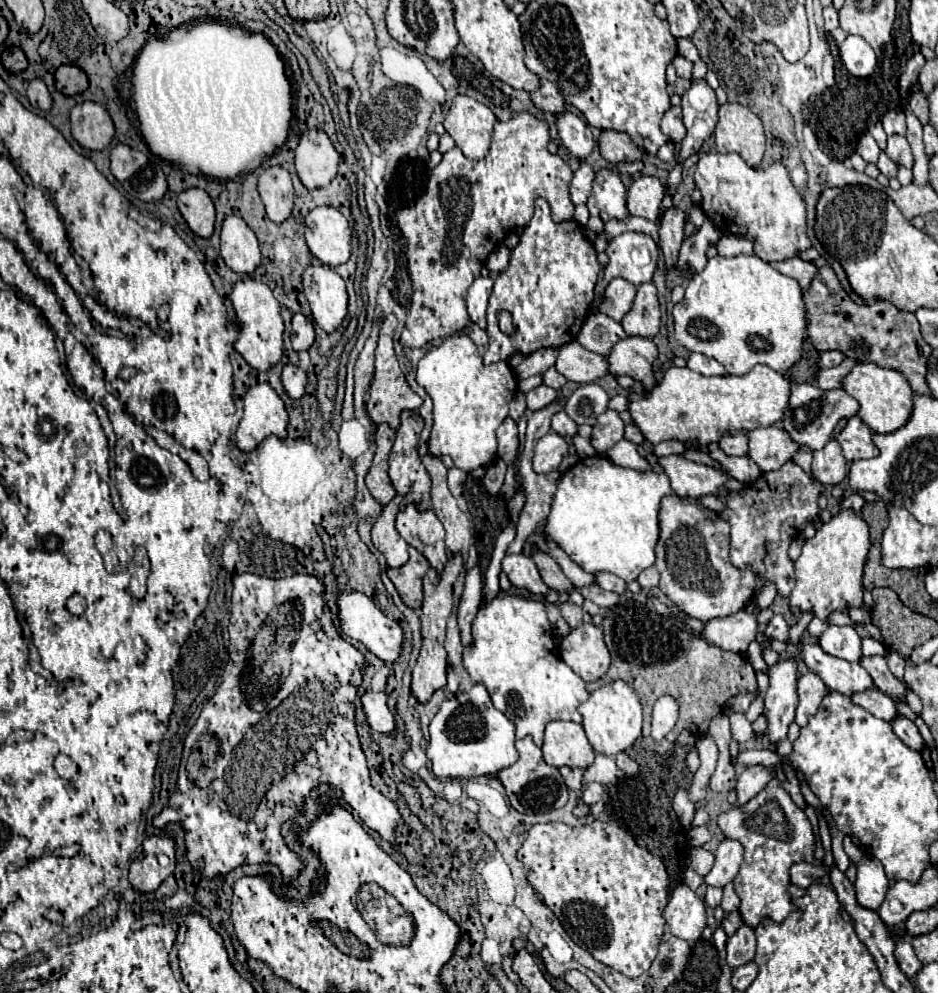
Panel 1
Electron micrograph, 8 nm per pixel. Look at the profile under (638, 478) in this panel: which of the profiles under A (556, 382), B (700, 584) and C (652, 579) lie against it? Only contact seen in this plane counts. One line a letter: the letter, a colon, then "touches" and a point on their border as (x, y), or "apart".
A: apart
B: touches (658, 526)
C: touches (642, 571)

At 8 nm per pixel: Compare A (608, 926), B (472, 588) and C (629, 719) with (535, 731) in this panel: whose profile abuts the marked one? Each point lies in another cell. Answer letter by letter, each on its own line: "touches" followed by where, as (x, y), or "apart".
A: apart
B: touches (471, 626)
C: touches (579, 705)

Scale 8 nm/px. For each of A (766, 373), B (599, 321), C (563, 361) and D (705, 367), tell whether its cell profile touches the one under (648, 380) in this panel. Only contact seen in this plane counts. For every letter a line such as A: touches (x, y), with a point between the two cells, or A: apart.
A: touches (653, 387)
B: touches (614, 345)
C: touches (607, 365)
D: apart

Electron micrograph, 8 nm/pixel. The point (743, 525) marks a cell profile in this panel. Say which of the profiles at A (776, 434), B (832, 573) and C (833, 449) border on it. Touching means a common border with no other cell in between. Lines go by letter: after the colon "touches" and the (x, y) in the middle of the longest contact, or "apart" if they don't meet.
A: touches (780, 468)
B: touches (794, 578)
C: touches (817, 479)

